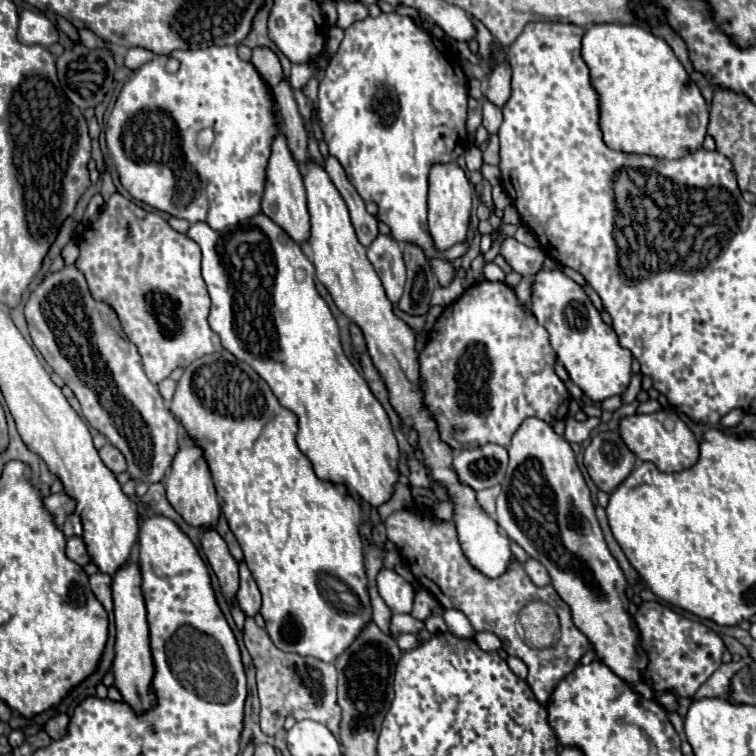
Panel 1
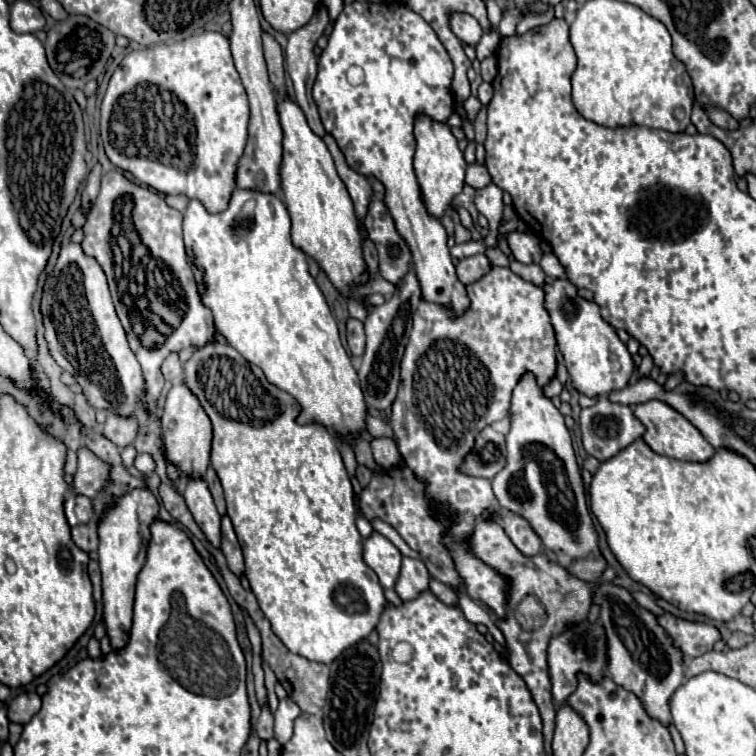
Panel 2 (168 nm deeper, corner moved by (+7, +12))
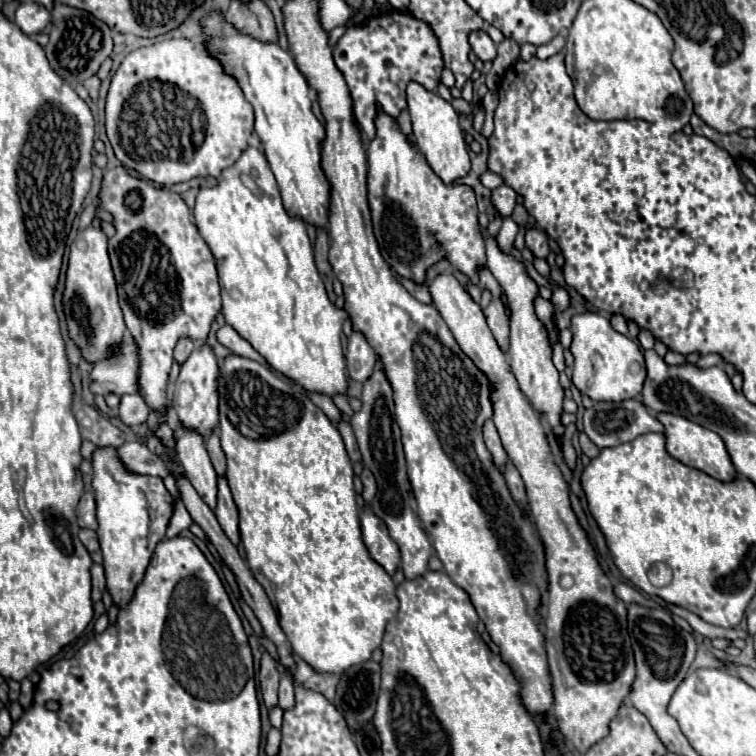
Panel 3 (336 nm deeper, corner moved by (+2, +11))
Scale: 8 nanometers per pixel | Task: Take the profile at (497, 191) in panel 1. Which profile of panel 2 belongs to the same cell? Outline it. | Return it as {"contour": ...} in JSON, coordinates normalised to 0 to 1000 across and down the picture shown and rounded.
{"contour":[[[646,243],[638,251],[630,251],[630,275],[635,283],[640,283],[646,288],[647,308],[639,316],[644,327],[656,323],[659,312],[659,296],[665,288],[665,253],[656,243]]]}

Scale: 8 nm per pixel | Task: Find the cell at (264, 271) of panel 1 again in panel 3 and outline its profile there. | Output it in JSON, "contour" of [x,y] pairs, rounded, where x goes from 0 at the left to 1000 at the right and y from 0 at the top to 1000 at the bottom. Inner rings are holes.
{"contour":[[[327,194],[311,218],[295,224],[284,247],[269,247],[263,253],[255,284],[266,313],[274,319],[287,343],[298,425],[321,448],[327,448],[335,462],[340,462],[358,480],[361,488],[380,496],[401,515],[430,522],[456,520],[459,496],[451,464],[454,411],[433,396],[430,377],[414,345],[414,329],[403,292],[377,279],[369,247],[348,202],[340,194]],[[324,237],[332,237],[337,250],[332,250],[327,242],[319,242]]]}

